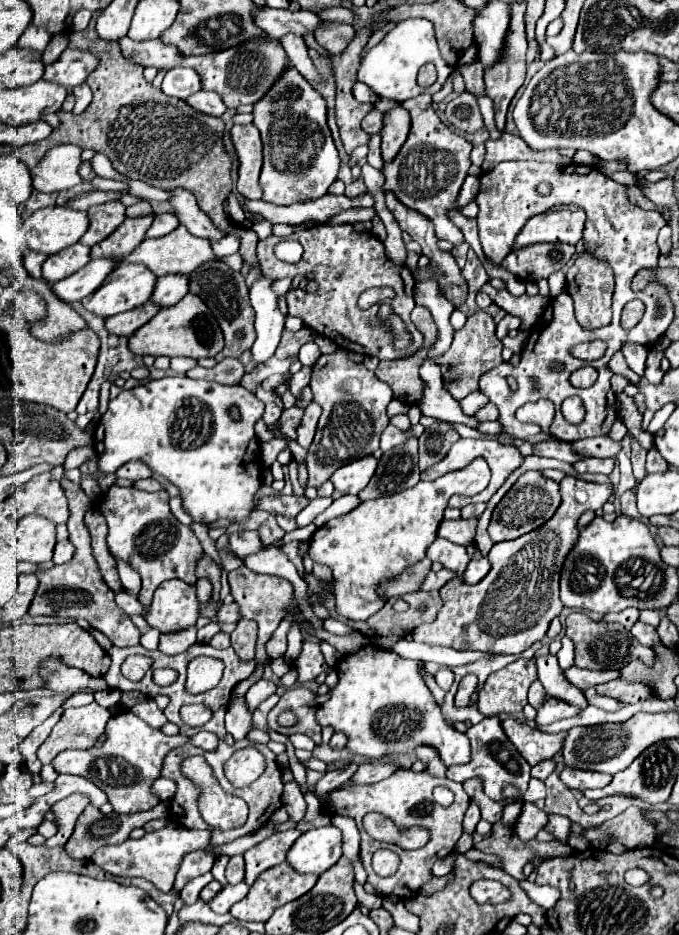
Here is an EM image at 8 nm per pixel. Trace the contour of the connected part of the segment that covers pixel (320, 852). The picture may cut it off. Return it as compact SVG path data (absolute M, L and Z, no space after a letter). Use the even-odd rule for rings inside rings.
M336 826L304 832L286 854L286 862L302 874L322 874L342 856L342 834Z

